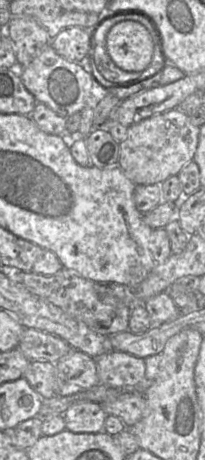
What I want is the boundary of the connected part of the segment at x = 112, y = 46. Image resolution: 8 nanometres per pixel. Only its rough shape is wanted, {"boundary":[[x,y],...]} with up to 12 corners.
{"boundary":[[125,20],[108,32],[107,51],[126,72],[142,72],[154,36]]}

